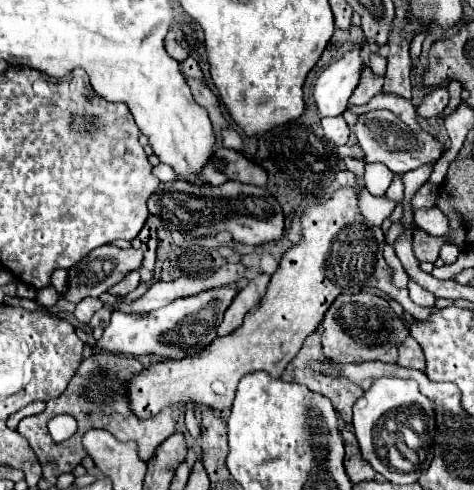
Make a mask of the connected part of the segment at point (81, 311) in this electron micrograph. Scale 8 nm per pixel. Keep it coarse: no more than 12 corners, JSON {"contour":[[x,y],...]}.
{"contour":[[86,297],[74,309],[80,323],[88,323],[102,309],[102,301]]}

